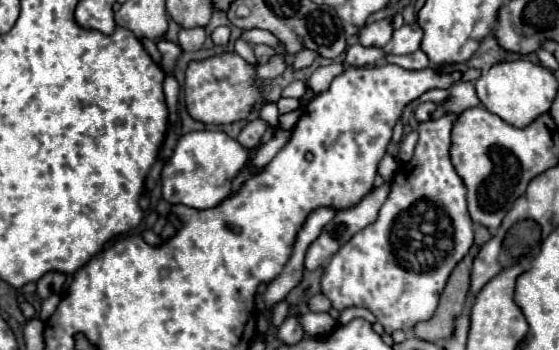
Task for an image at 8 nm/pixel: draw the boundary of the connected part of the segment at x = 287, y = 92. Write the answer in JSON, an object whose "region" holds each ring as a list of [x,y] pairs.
{"region":[[[295,80],[295,82],[291,82],[283,92],[281,92],[281,96],[291,96],[291,98],[301,98],[305,94],[305,82],[301,82],[301,80]]]}

